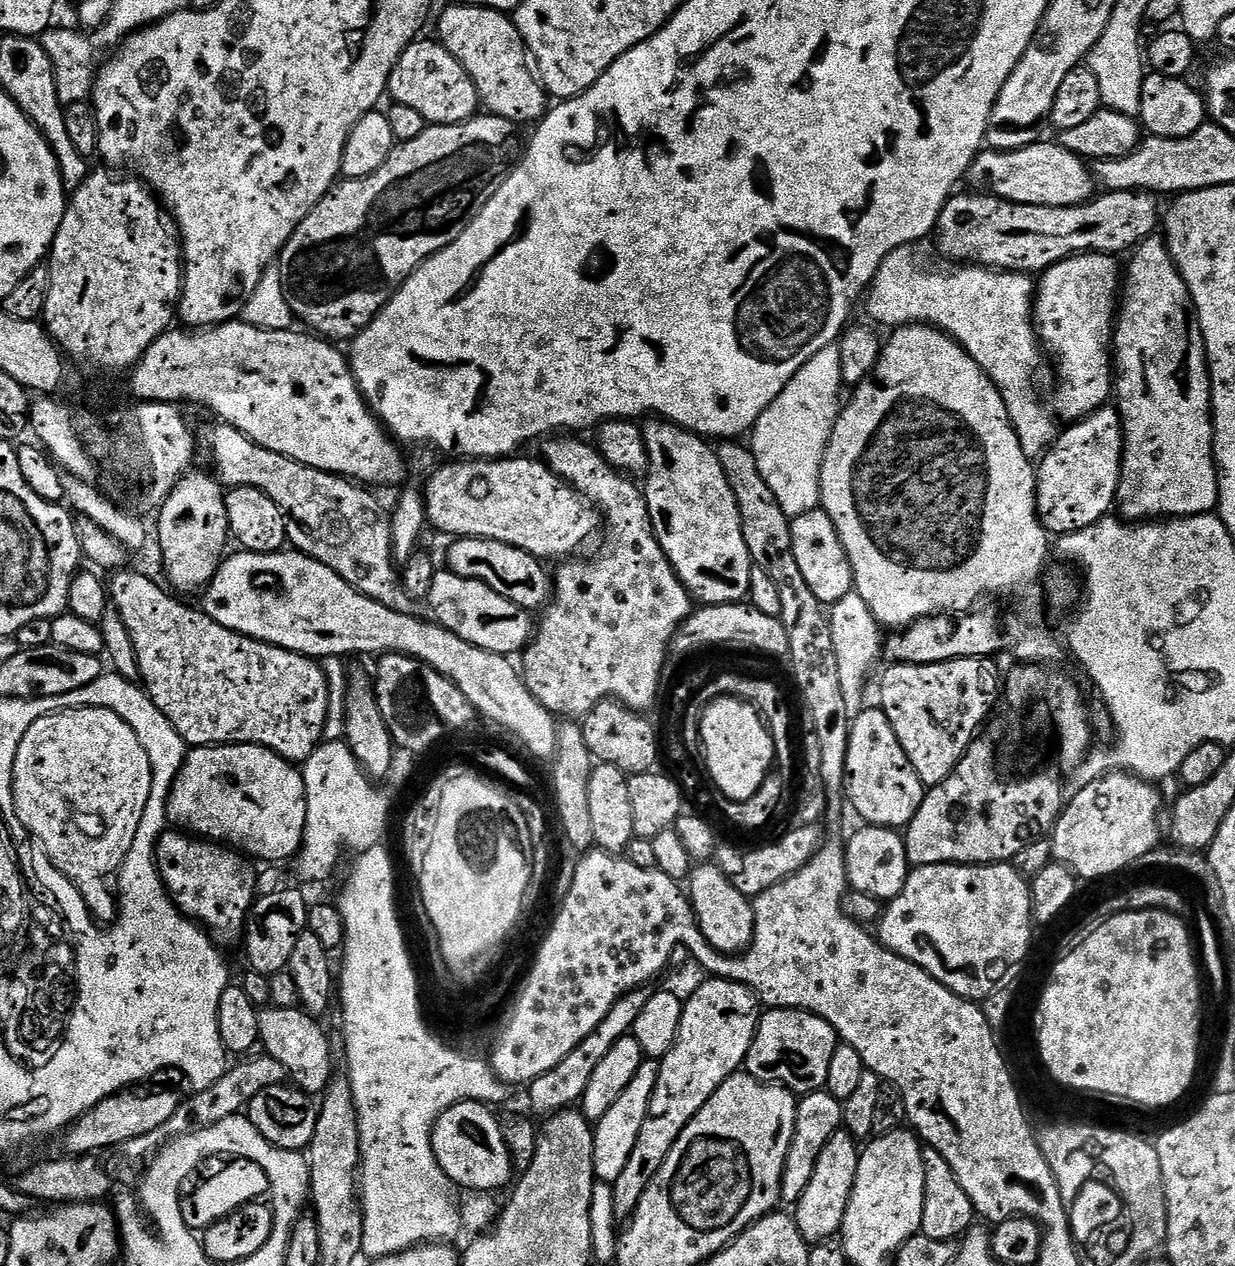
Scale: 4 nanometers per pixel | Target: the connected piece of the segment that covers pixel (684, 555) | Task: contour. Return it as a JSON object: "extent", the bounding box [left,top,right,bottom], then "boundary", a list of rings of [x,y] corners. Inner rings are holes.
{"extent":[642,418,754,605],"boundary":[[[659,418],[645,419],[642,433],[648,455],[648,470],[642,480],[644,501],[648,503],[654,534],[666,558],[672,563],[676,577],[684,583],[689,597],[701,605],[738,604],[747,601],[754,567],[752,555],[742,534],[742,518],[738,514],[734,492],[730,490],[730,482],[726,482],[726,472],[718,462],[716,448],[705,437]]]}

